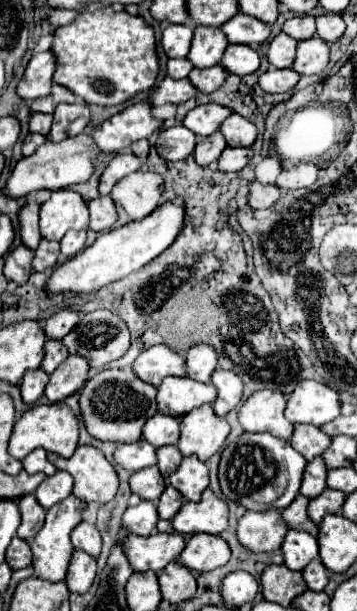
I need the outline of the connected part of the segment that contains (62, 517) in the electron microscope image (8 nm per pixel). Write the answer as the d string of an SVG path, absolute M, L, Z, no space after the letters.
M75 496L65 498L63 502L59 502L57 506L47 510L47 520L43 524L43 528L37 532L35 542L31 544L33 550L33 568L35 568L35 576L43 578L43 580L63 580L73 556L73 544L71 544L71 532L81 524L83 520L83 512L85 512L87 504Z

